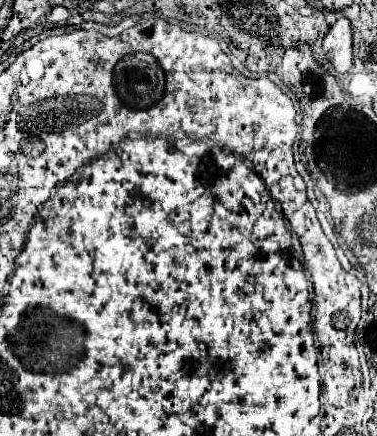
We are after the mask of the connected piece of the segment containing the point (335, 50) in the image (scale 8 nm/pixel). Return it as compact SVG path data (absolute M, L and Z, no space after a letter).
M338 16L338 20L330 26L322 48L338 72L346 72L352 66L352 30L346 16Z

